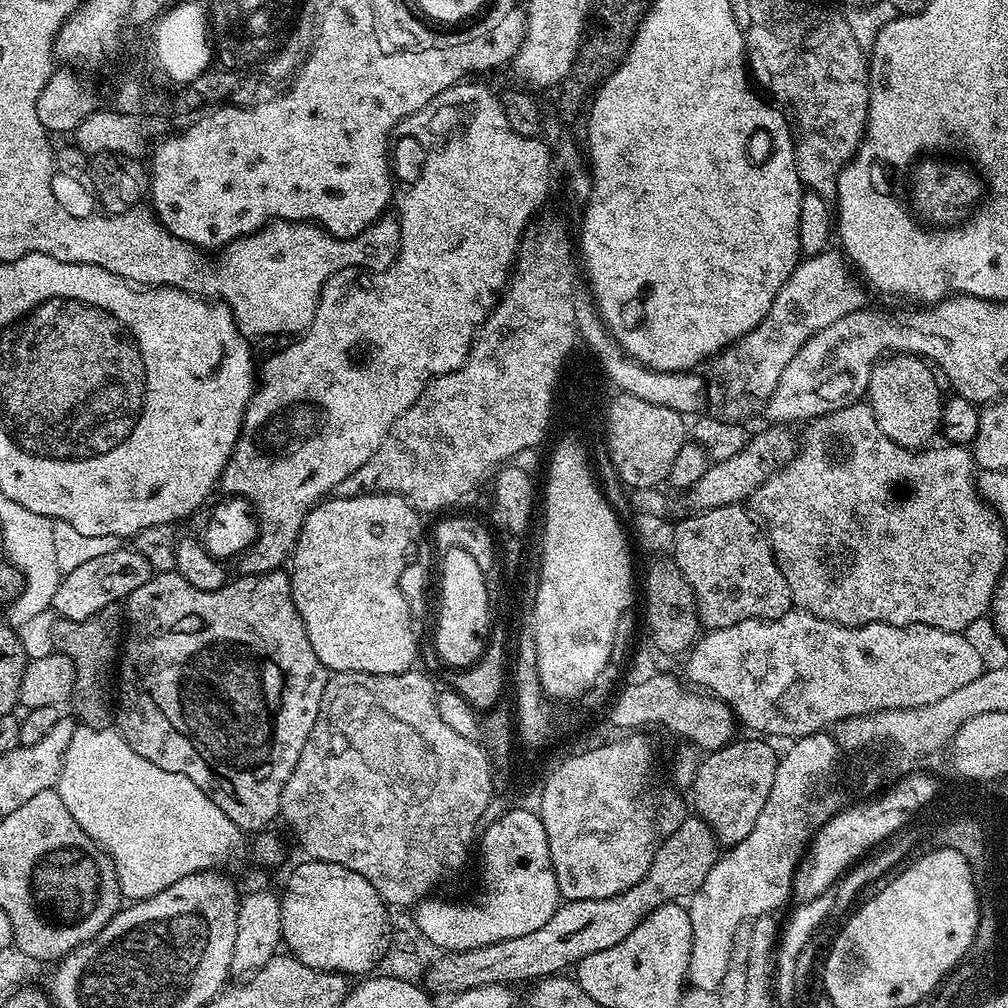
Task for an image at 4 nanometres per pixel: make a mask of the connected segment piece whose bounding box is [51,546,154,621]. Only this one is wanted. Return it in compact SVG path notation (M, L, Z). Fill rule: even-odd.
M121 546L113 553L92 558L82 566L78 566L76 570L63 573L51 607L57 617L84 621L110 604L127 601L128 596L134 594L138 586L146 586L146 582L150 582L153 575L154 565L148 557L137 552L135 547Z

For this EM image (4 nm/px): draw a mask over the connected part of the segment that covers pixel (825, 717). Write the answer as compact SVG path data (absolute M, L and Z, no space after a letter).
M793 610L777 620L747 620L738 622L734 626L714 628L703 633L693 643L687 653L689 685L716 696L727 704L736 713L737 721L748 728L753 728L753 733L768 736L788 736L787 738L799 738L812 736L816 732L829 729L839 720L845 720L848 716L865 716L868 712L881 712L887 708L917 708L926 706L930 702L938 702L938 698L946 698L946 694L954 694L954 690L962 690L974 678L978 678L986 670L986 663L980 657L980 652L967 640L964 632L951 632L950 630L938 630L925 624L907 624L905 628L899 628L893 624L863 624L860 628L847 628L841 624L835 624L829 620L818 618L809 612Z

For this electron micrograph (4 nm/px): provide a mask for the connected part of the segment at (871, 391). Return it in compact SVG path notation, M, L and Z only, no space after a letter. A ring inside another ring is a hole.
M889 355L873 366L866 393L878 426L895 444L920 450L942 424L942 399L929 361L916 355Z

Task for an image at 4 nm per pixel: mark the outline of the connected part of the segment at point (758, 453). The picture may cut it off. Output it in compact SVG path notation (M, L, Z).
M768 426L765 432L760 432L751 437L747 446L738 450L734 458L718 460L707 465L704 473L691 488L687 489L689 513L695 514L714 510L718 506L739 504L747 499L759 484L763 484L777 467L792 459L794 455L794 440L784 426Z

